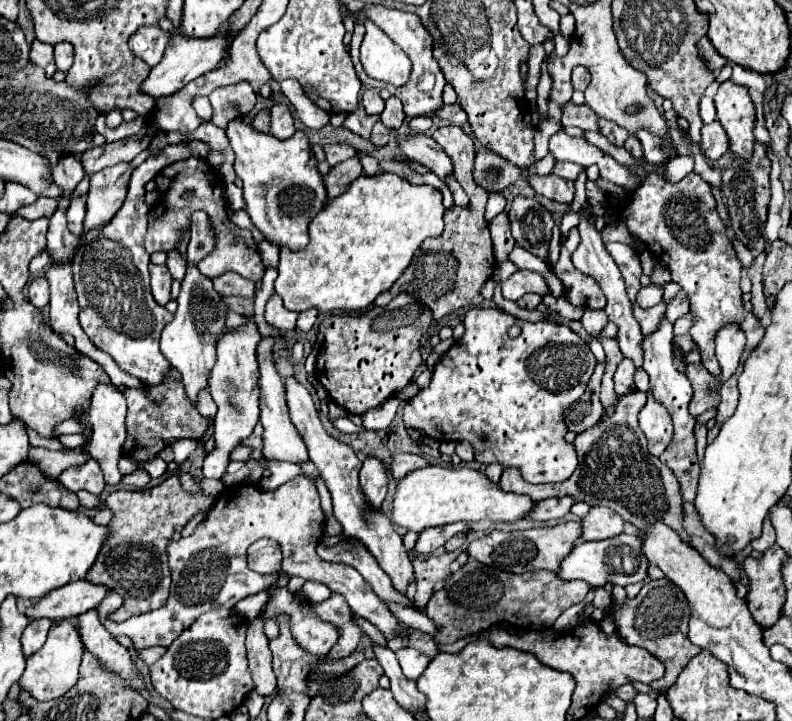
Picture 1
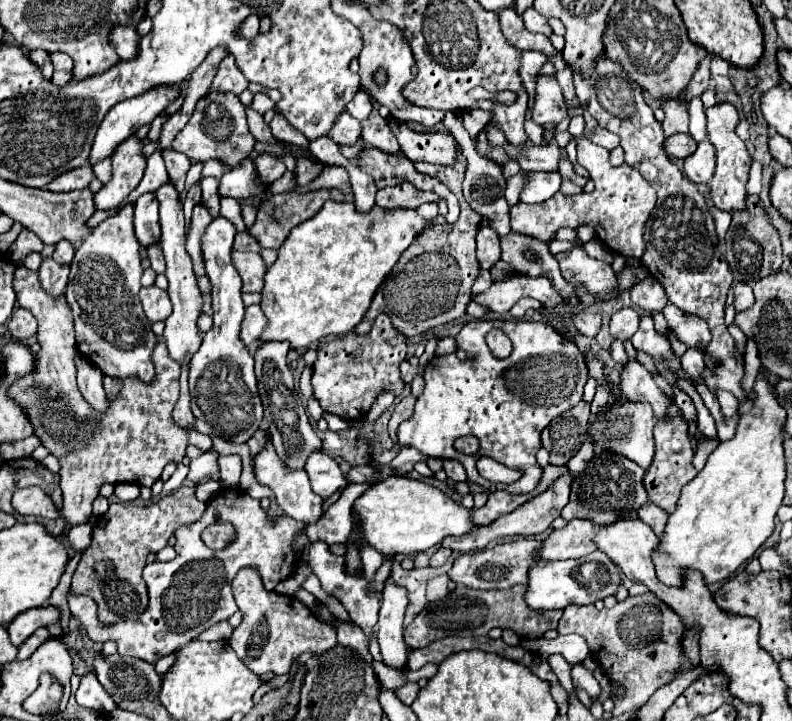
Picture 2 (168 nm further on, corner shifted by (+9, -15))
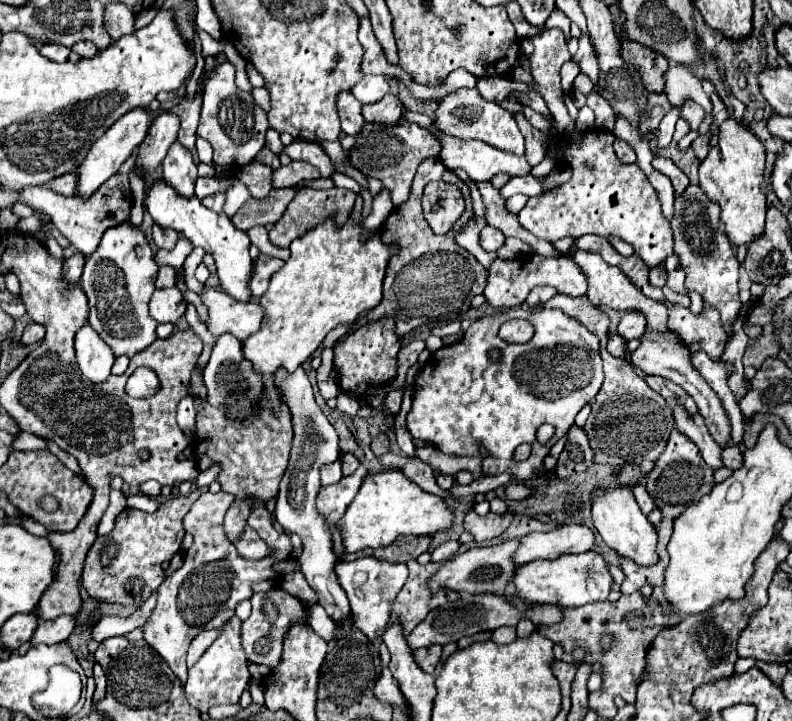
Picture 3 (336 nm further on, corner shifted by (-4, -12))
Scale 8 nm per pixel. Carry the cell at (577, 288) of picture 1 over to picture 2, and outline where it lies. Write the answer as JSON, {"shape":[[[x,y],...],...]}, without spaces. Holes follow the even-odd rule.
{"shape":[[[572,248],[568,252],[556,254],[562,276],[570,284],[584,284],[594,296],[604,300],[602,296],[610,294],[614,298],[616,292],[616,274],[610,264],[590,258],[582,248]]]}

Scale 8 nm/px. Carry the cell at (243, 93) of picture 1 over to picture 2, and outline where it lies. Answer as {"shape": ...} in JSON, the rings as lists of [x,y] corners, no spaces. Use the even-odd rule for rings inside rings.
{"shape":[[[216,90],[216,92],[206,94],[202,100],[198,100],[190,122],[184,126],[184,130],[178,132],[172,148],[178,152],[184,152],[192,160],[206,162],[214,158],[224,164],[236,166],[238,162],[244,160],[244,156],[248,156],[254,150],[254,144],[256,144],[256,138],[248,130],[246,112],[238,96]]]}

